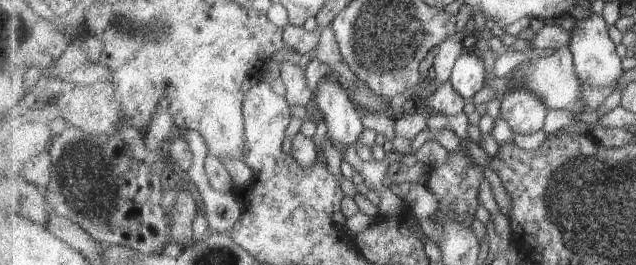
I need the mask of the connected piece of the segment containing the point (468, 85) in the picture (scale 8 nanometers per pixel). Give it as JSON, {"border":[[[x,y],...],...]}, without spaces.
{"border":[[[471,49],[456,61],[449,82],[460,96],[470,101],[481,88],[487,86],[487,78],[484,61],[479,53]]]}

